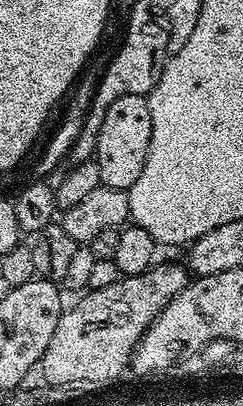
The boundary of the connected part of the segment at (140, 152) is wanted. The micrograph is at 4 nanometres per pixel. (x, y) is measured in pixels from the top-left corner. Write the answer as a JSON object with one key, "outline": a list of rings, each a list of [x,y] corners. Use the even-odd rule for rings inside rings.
{"outline":[[[128,94],[111,103],[98,133],[94,157],[103,187],[127,190],[134,186],[134,182],[138,182],[138,174],[142,174],[142,166],[146,166],[151,133],[147,95]]]}

